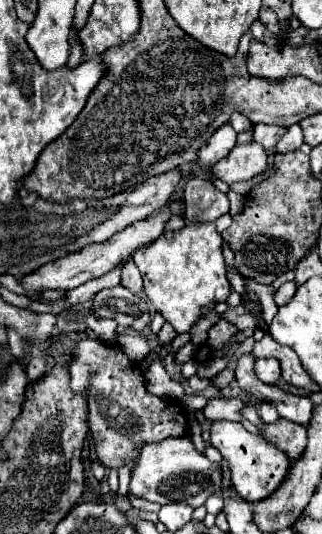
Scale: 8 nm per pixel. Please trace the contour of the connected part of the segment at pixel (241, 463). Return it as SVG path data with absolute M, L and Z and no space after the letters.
M212 421L210 423L210 445L216 447L222 453L222 457L228 461L230 479L232 479L234 489L250 503L256 503L268 497L272 491L276 491L276 487L282 483L282 479L288 473L290 459L266 439L248 433L242 427L242 423Z

